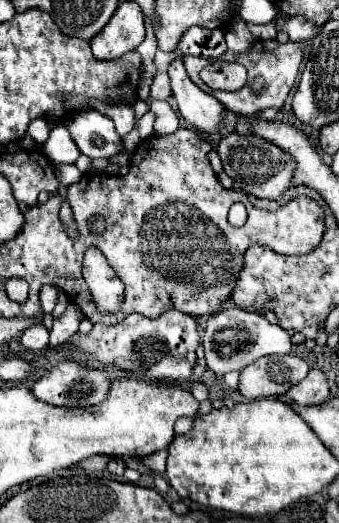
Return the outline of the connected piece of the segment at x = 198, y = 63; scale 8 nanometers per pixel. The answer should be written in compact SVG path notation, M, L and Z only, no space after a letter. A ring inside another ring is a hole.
M185 56L185 68L189 70L189 78L193 78L193 82L201 88L201 90L205 90L207 86L201 82L201 78L199 78L199 72L209 64L211 60L209 58L199 58L199 56Z

